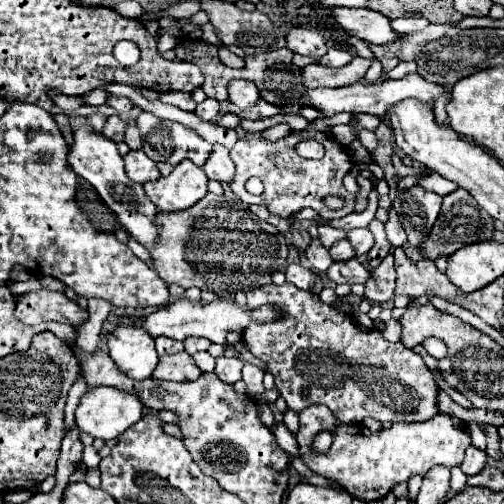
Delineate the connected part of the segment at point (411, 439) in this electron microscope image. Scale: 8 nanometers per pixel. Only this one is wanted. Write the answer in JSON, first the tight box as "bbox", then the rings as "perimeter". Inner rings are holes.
{"bbox":[295,405,471,501],"perimeter":[[[309,405],[299,413],[299,431],[295,433],[295,439],[299,443],[301,461],[313,473],[335,481],[355,499],[363,501],[383,499],[397,483],[407,481],[415,473],[425,475],[433,465],[459,465],[465,449],[471,445],[469,433],[457,429],[445,413],[439,413],[425,423],[393,423],[391,429],[369,431],[361,423],[339,423],[325,405]],[[309,429],[329,429],[333,433],[333,445],[327,453],[317,455],[311,451]]]}

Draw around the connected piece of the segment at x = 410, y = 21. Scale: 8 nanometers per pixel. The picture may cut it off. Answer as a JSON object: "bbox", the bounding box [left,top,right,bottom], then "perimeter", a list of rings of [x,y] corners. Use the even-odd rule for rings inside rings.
{"bbox":[393,17,429,33],"perimeter":[[[403,17],[403,19],[393,19],[393,29],[401,31],[401,33],[413,33],[413,31],[421,31],[429,25],[427,19],[423,17]]]}

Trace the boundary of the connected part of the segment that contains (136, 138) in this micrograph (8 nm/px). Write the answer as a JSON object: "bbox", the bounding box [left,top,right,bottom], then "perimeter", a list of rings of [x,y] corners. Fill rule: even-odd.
{"bbox":[125,123,141,149],"perimeter":[[[133,123],[125,125],[125,143],[129,145],[129,149],[139,149],[141,147],[141,133]]]}

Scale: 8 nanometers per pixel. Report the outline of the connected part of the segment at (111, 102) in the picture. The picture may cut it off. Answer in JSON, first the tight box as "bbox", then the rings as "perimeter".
{"bbox":[107,95,133,113],"perimeter":[[[109,95],[109,97],[107,97],[107,105],[113,107],[115,113],[127,113],[127,111],[133,107],[133,103],[131,103],[129,99],[125,99],[125,97],[115,97],[115,95]]]}

